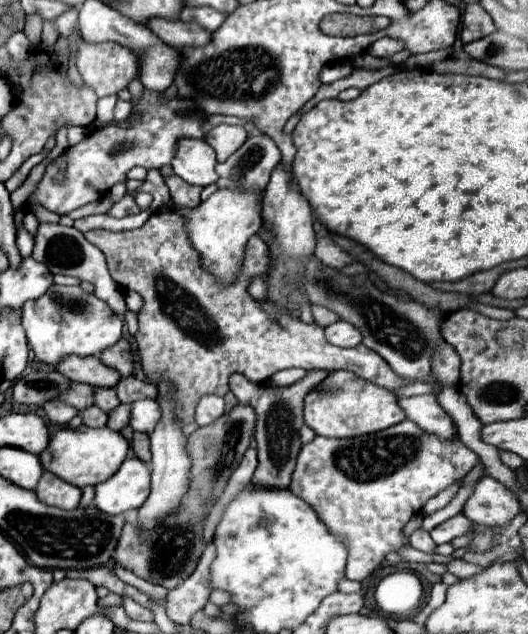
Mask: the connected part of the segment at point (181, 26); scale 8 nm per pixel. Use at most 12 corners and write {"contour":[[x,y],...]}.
{"contour":[[154,17],[146,27],[166,45],[204,45],[210,31]]}

